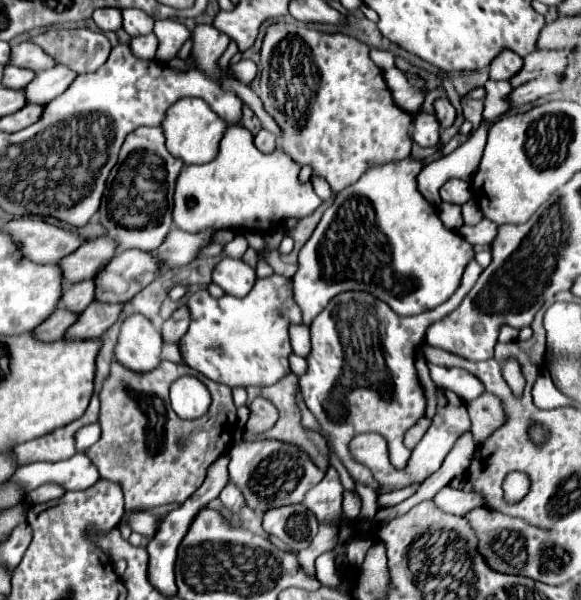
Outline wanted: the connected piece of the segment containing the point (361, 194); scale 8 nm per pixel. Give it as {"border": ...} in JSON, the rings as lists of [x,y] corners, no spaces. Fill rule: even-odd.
{"border":[[[414,157],[368,167],[366,175],[344,187],[324,211],[318,227],[300,251],[298,273],[292,279],[294,299],[302,309],[306,327],[310,327],[322,307],[342,291],[370,291],[374,297],[388,303],[398,315],[418,315],[444,303],[454,289],[458,289],[458,279],[462,277],[466,263],[474,257],[474,249],[456,231],[444,227],[434,205],[418,191],[416,177],[422,167],[424,163]]]}

